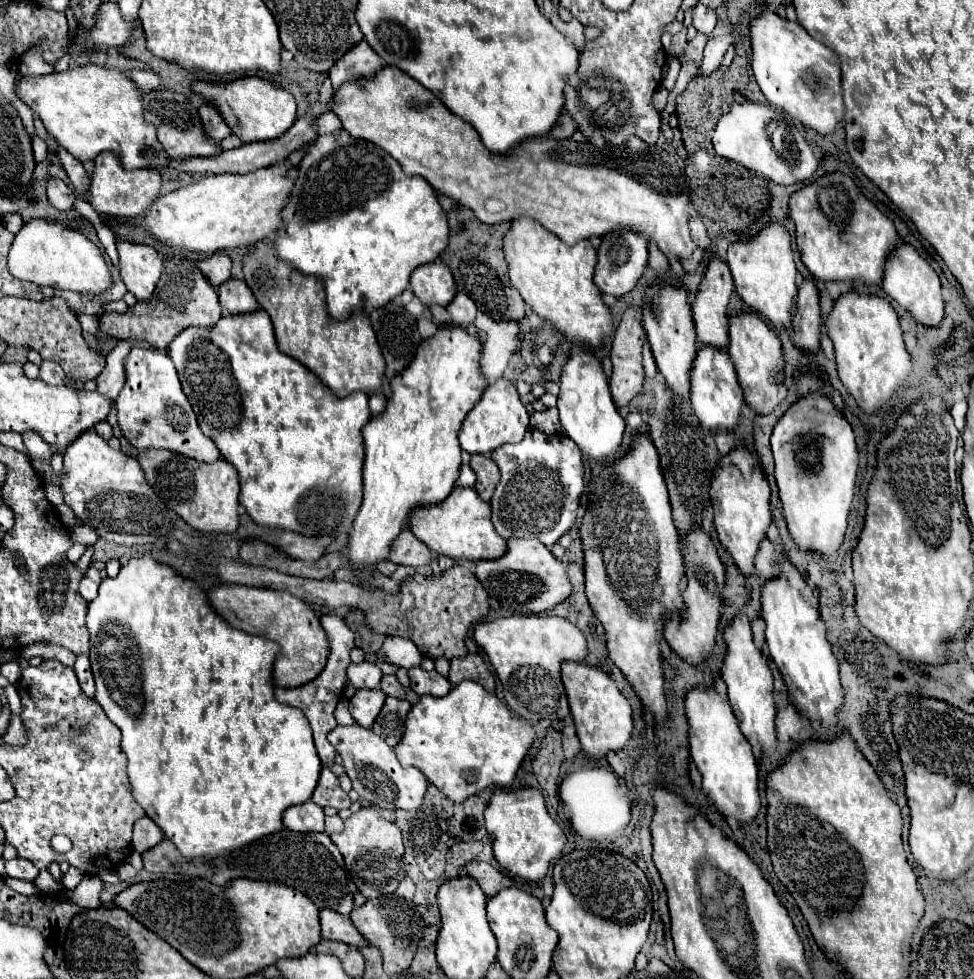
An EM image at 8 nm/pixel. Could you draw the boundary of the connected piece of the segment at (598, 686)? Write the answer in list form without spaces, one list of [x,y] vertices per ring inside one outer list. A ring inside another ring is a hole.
[[[563,662],[561,668],[563,684],[569,698],[571,716],[575,720],[577,738],[581,742],[581,750],[589,760],[601,760],[609,752],[623,750],[633,732],[633,718],[631,718],[631,704],[627,698],[617,690],[615,682],[597,666],[589,666],[583,662]]]

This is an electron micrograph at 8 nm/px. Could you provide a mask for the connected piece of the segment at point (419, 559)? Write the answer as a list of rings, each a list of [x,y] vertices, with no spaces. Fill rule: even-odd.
[[[403,530],[401,536],[391,546],[391,562],[395,564],[407,564],[407,566],[429,566],[433,562],[433,552],[421,544],[411,530]]]

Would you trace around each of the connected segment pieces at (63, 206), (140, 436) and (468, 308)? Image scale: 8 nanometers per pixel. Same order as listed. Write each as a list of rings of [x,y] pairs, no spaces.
[[[51,178],[47,182],[47,198],[51,206],[55,206],[57,210],[71,210],[75,202],[73,190],[63,180],[57,180],[57,178]]]
[[[133,348],[125,360],[127,382],[115,400],[119,426],[123,436],[137,448],[165,448],[171,452],[179,452],[183,456],[195,458],[199,462],[215,462],[221,458],[217,446],[199,430],[195,412],[187,396],[183,394],[177,370],[171,358],[153,348]]]
[[[457,294],[453,298],[453,302],[447,306],[447,312],[451,316],[451,326],[461,326],[461,328],[473,328],[475,324],[475,304],[469,296],[465,294]]]

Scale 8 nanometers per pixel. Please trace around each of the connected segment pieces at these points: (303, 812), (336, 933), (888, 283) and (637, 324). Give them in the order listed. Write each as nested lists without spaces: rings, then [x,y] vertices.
[[[315,802],[297,804],[285,810],[283,824],[293,832],[323,832],[323,808]]]
[[[321,910],[321,934],[323,934],[323,938],[353,944],[357,948],[367,946],[367,940],[353,926],[349,916],[341,916],[341,914],[333,912],[333,910]]]
[[[903,244],[889,254],[889,262],[885,264],[885,278],[883,278],[883,290],[885,294],[895,300],[903,310],[907,310],[919,324],[925,324],[929,328],[935,328],[941,324],[945,312],[943,312],[943,298],[941,298],[941,282],[937,272],[929,266],[927,260],[923,260],[917,250],[909,244]]]
[[[635,306],[627,308],[613,338],[613,350],[611,350],[613,376],[609,386],[617,406],[627,404],[635,394],[639,394],[645,380],[641,364],[641,348],[645,342],[641,310],[643,308]]]

